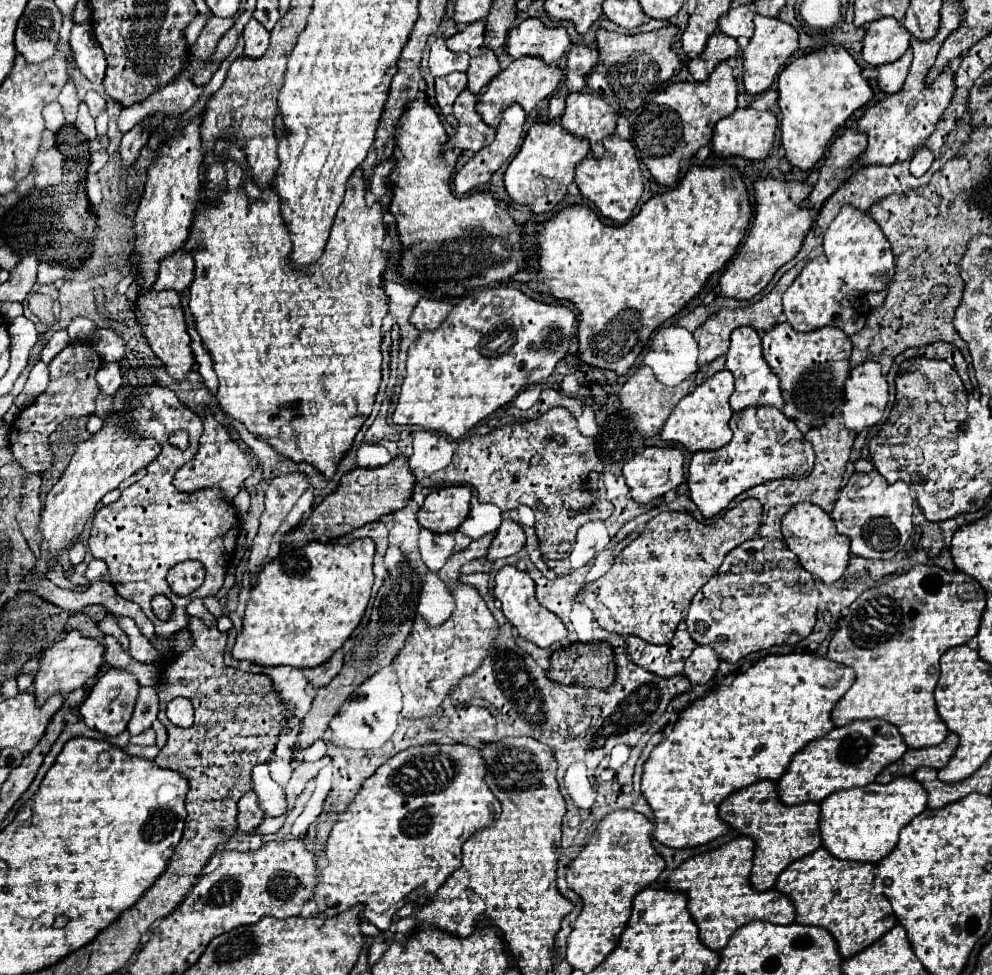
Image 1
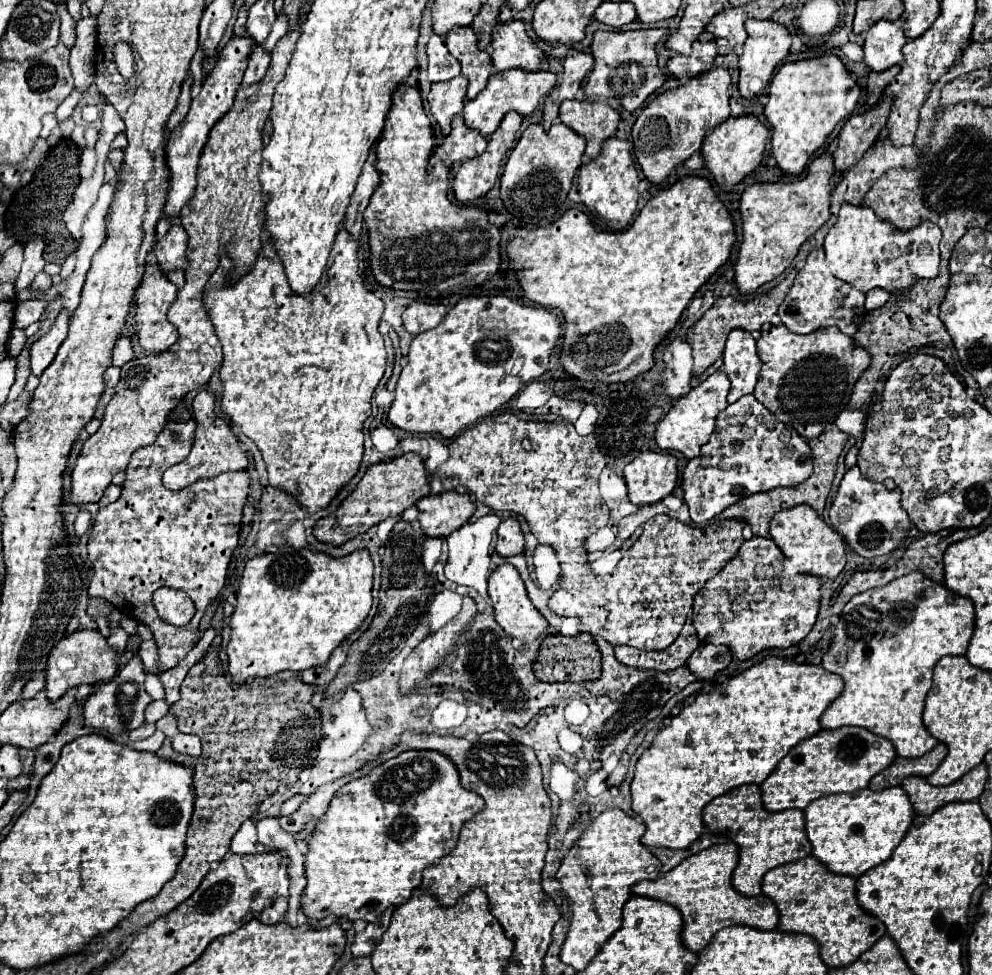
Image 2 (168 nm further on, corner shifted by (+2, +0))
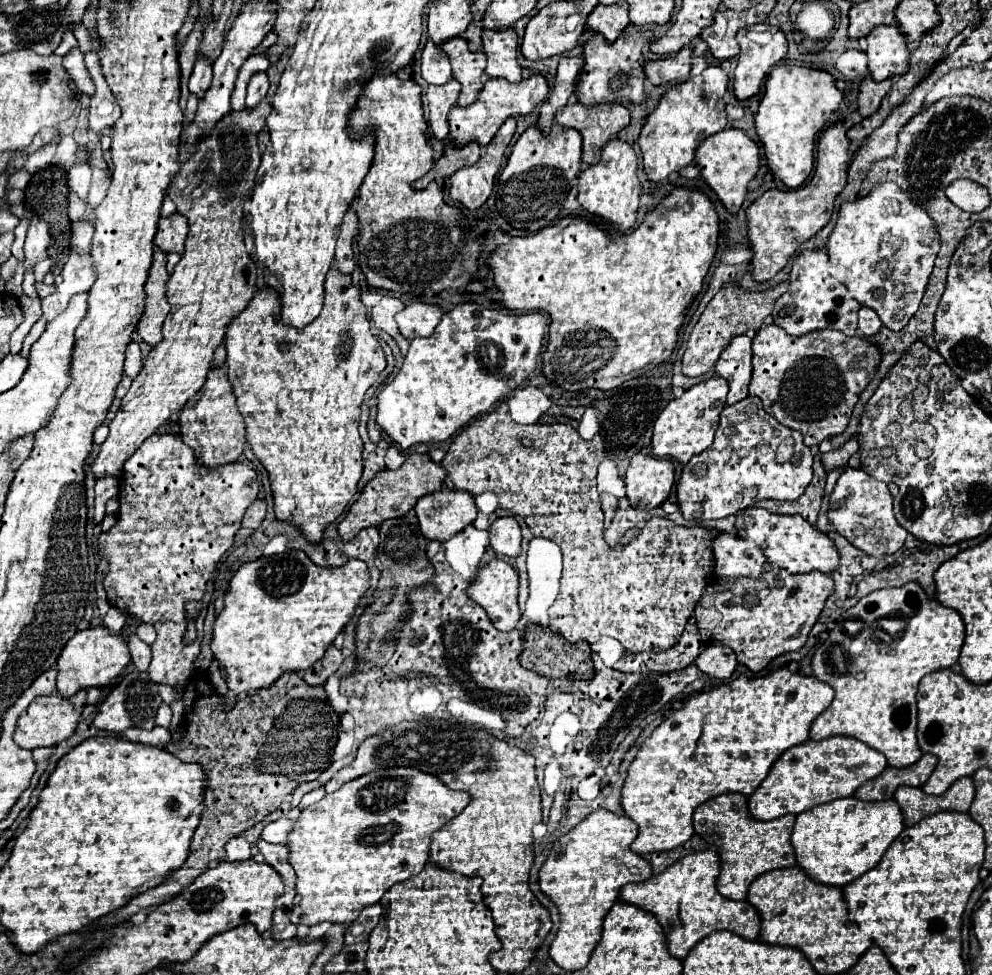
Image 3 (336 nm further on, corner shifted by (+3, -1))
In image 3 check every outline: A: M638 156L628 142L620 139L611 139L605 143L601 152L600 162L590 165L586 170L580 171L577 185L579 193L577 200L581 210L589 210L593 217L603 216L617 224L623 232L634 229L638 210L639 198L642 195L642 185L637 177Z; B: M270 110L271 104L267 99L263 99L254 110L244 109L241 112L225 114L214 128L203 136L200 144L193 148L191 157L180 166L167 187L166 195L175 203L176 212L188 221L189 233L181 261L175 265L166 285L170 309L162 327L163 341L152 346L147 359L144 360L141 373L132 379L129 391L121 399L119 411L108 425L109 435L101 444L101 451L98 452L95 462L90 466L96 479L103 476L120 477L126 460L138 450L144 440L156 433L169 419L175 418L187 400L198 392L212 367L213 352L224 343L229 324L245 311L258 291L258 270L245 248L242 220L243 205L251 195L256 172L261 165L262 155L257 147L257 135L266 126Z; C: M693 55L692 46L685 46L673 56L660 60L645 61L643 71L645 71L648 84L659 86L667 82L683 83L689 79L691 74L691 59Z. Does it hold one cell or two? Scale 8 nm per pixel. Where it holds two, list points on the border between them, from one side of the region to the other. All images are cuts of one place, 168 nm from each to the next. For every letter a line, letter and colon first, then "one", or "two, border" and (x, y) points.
A: one
B: one
C: one

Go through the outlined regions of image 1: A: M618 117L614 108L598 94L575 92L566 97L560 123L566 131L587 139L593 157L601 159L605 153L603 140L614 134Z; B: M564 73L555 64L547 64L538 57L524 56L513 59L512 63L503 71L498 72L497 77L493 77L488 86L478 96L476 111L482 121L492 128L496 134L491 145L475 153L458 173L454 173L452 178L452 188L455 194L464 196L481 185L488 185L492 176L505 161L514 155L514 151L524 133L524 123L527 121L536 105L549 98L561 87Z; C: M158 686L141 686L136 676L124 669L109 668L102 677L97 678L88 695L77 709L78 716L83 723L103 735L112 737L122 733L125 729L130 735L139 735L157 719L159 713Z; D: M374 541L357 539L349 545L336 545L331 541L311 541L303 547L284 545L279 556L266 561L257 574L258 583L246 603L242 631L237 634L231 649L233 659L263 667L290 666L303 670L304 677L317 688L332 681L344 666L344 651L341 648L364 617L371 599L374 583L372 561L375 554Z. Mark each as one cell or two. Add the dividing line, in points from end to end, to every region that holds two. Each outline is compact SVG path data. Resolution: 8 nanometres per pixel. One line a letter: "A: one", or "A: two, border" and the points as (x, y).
A: one
B: two, border (529, 115), (518, 104), (513, 103), (501, 115), (496, 128)
C: two, border (141, 686), (138, 689), (133, 710), (126, 726), (127, 728)
D: two, border (340, 648), (325, 662), (302, 669)

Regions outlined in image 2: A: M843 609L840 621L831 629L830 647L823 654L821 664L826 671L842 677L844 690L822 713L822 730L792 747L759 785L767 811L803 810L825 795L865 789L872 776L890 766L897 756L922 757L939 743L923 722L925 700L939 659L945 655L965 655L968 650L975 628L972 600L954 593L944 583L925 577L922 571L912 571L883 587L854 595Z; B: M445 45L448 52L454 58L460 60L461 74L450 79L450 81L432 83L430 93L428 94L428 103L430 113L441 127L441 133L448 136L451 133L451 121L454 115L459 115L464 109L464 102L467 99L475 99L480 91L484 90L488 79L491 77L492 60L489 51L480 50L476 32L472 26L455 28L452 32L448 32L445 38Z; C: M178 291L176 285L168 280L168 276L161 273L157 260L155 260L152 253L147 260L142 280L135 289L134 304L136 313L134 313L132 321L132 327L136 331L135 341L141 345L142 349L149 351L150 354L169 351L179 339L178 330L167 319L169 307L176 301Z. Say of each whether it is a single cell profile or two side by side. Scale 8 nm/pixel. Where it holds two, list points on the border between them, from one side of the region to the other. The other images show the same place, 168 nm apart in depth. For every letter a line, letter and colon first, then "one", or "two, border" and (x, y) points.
A: two, border (822, 730), (845, 725), (864, 726), (885, 736), (893, 744), (893, 749), (897, 755)
B: two, border (460, 74), (468, 81), (467, 98)
C: one

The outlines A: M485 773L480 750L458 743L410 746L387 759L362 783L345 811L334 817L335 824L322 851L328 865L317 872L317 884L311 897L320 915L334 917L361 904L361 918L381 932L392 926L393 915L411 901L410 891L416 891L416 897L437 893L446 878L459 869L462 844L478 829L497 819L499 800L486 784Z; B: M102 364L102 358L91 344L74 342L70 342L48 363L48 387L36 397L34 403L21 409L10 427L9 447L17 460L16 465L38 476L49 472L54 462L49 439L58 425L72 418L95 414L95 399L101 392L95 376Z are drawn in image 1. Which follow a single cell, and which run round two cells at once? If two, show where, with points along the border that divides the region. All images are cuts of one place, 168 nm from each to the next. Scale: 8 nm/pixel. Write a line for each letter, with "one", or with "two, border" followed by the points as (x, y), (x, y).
A: one
B: one

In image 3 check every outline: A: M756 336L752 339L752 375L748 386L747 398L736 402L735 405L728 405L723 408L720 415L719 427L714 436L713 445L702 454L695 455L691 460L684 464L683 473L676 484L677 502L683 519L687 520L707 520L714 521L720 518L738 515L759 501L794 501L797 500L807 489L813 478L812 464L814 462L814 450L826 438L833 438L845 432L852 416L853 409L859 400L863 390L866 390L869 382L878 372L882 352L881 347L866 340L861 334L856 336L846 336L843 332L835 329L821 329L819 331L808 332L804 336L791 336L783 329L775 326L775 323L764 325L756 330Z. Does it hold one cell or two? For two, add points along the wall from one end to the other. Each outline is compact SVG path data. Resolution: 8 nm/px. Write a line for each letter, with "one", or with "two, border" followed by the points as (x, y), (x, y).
A: two, border (748, 395), (756, 396), (768, 413), (787, 427), (795, 429), (812, 449)

